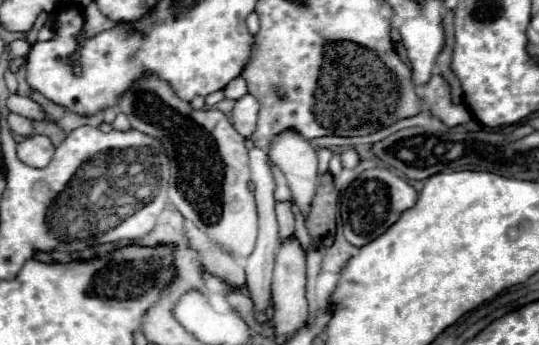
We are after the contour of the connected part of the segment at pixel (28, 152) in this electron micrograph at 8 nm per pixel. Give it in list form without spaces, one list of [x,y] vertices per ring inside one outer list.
[[[29,136],[21,144],[17,144],[17,156],[23,164],[33,168],[45,168],[53,158],[55,146],[47,136]]]

